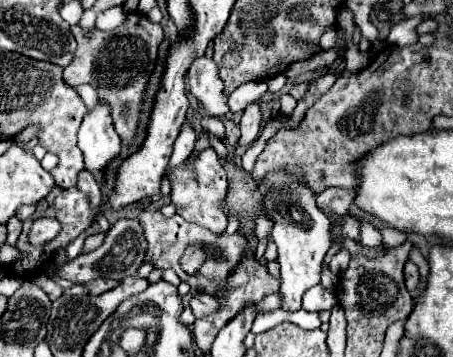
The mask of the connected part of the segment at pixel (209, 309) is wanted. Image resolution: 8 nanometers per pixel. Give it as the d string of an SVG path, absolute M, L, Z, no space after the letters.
M195 293L193 299L191 299L191 309L195 313L195 317L205 317L205 315L211 315L215 309L217 309L217 301L205 293Z

